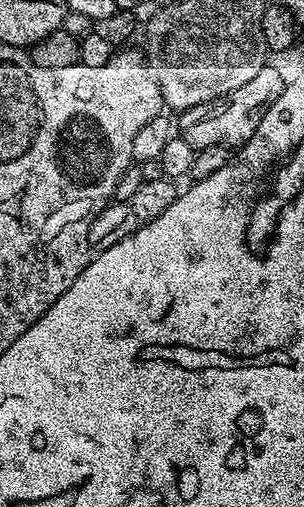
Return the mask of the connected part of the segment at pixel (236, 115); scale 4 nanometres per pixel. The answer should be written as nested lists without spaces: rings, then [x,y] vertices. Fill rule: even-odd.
[[[266,65],[255,73],[255,77],[251,77],[251,81],[239,85],[239,89],[180,112],[176,116],[176,134],[187,141],[195,152],[211,149],[211,145],[240,149],[253,136],[255,129],[259,129],[259,121],[263,121],[265,110],[277,100],[279,93],[283,93],[286,82],[286,76],[281,76],[279,68]]]

